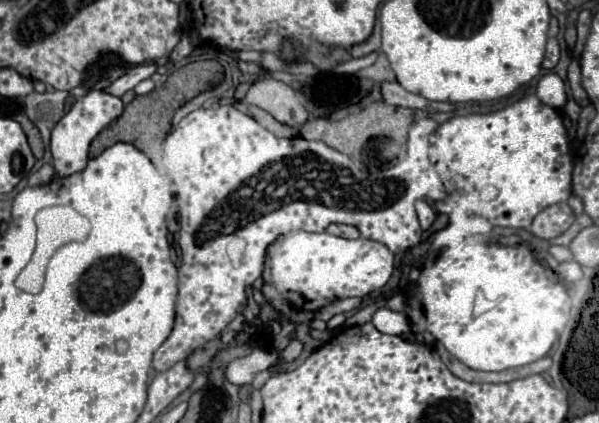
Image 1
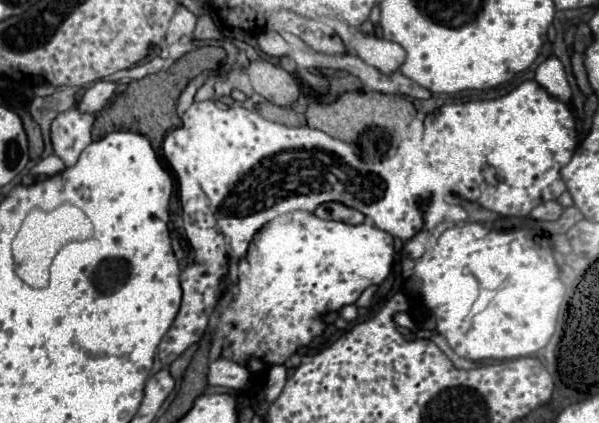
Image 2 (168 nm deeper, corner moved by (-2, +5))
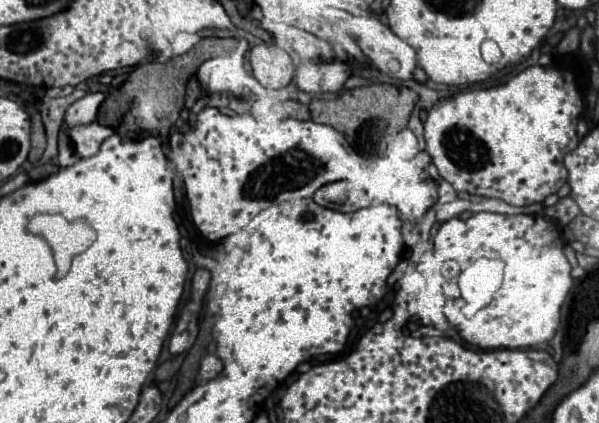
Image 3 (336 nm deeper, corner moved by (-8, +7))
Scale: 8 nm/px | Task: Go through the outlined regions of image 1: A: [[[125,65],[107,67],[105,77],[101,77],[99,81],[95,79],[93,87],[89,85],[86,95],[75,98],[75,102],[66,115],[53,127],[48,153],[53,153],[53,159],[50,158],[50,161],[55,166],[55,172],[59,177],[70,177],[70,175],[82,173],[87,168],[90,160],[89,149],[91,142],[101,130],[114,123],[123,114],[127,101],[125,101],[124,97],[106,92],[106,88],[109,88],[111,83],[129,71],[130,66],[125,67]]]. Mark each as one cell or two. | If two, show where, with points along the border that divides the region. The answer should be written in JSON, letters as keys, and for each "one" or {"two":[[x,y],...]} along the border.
{"A":"one"}

